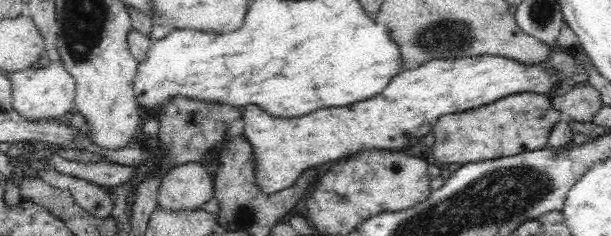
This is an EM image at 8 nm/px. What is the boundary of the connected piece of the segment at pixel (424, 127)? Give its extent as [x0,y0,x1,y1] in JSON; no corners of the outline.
[242,55,562,195]

